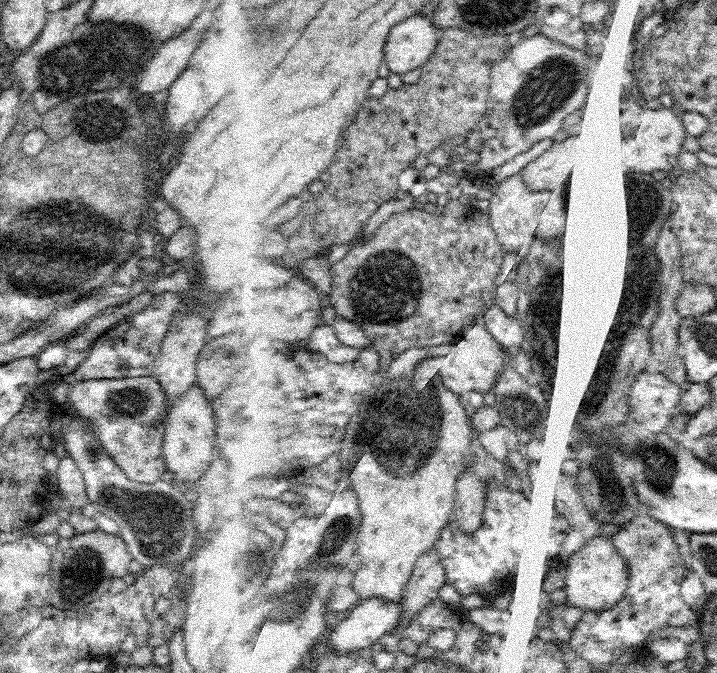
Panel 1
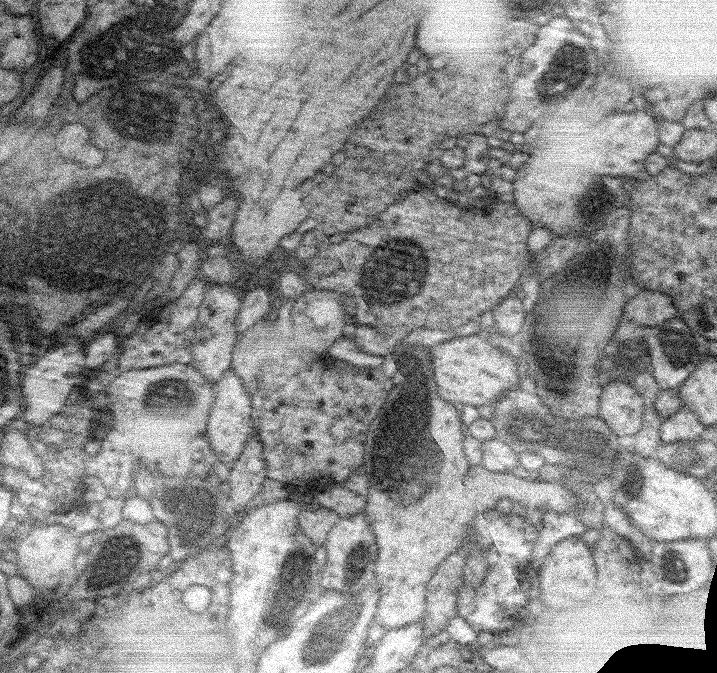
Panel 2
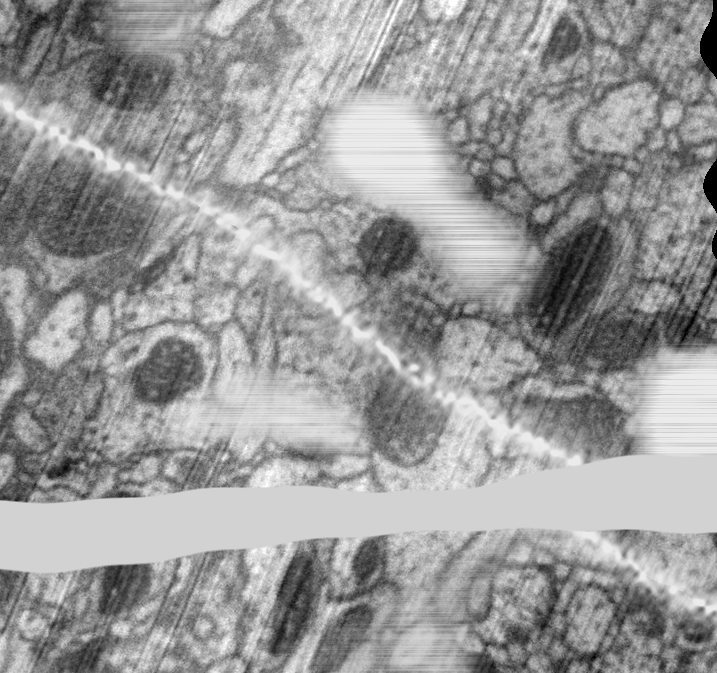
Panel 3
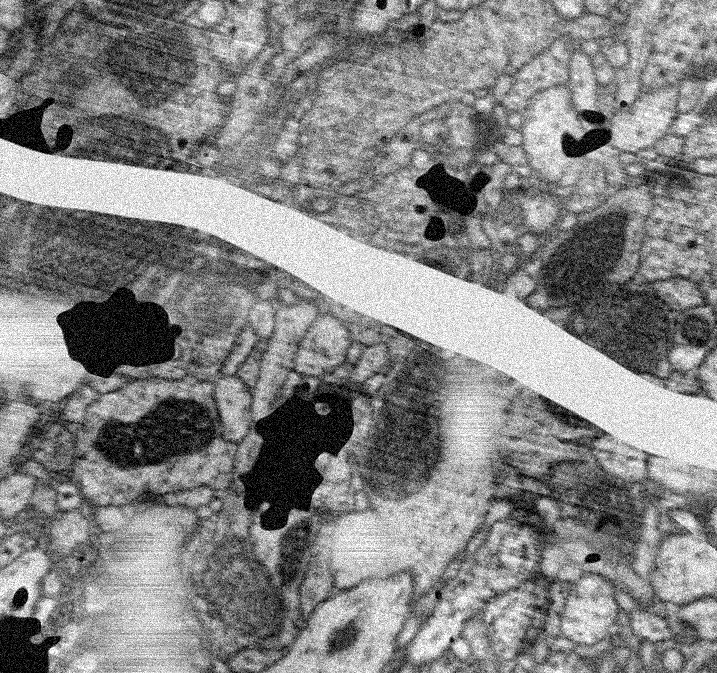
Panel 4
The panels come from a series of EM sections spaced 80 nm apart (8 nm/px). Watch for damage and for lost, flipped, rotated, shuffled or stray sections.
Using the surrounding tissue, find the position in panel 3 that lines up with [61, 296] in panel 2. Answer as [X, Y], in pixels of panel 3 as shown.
[62, 263]

